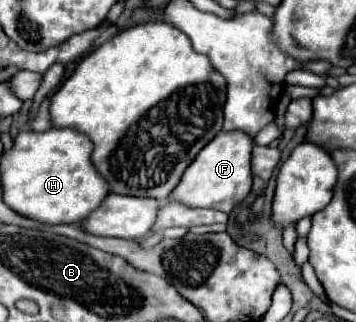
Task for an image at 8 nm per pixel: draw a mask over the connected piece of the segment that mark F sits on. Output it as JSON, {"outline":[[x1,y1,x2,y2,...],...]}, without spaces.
{"outline":[[224,133,216,135,212,143,208,143,196,159,186,167,180,183,172,189,168,195,170,201,178,201,184,207,214,207,224,213,230,213,252,189,252,177,250,177,250,153,252,153,252,139,242,133]]}

